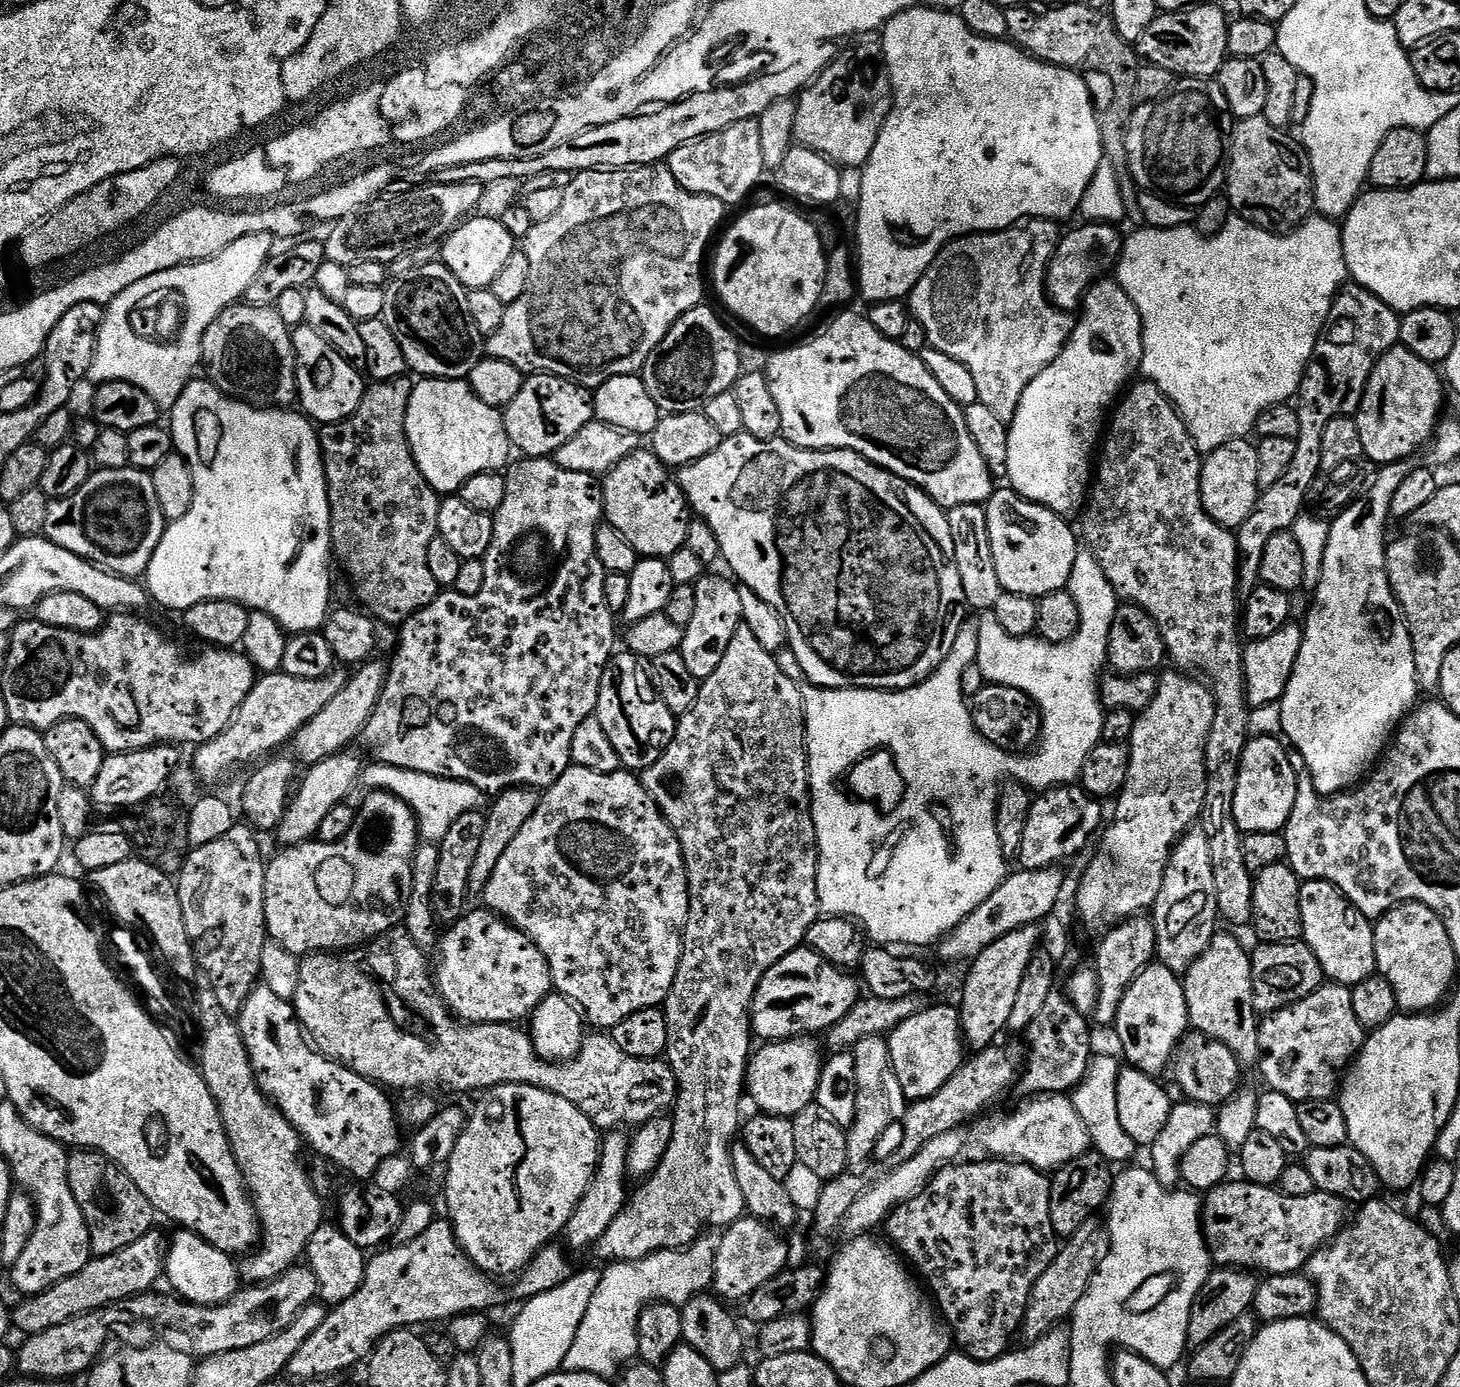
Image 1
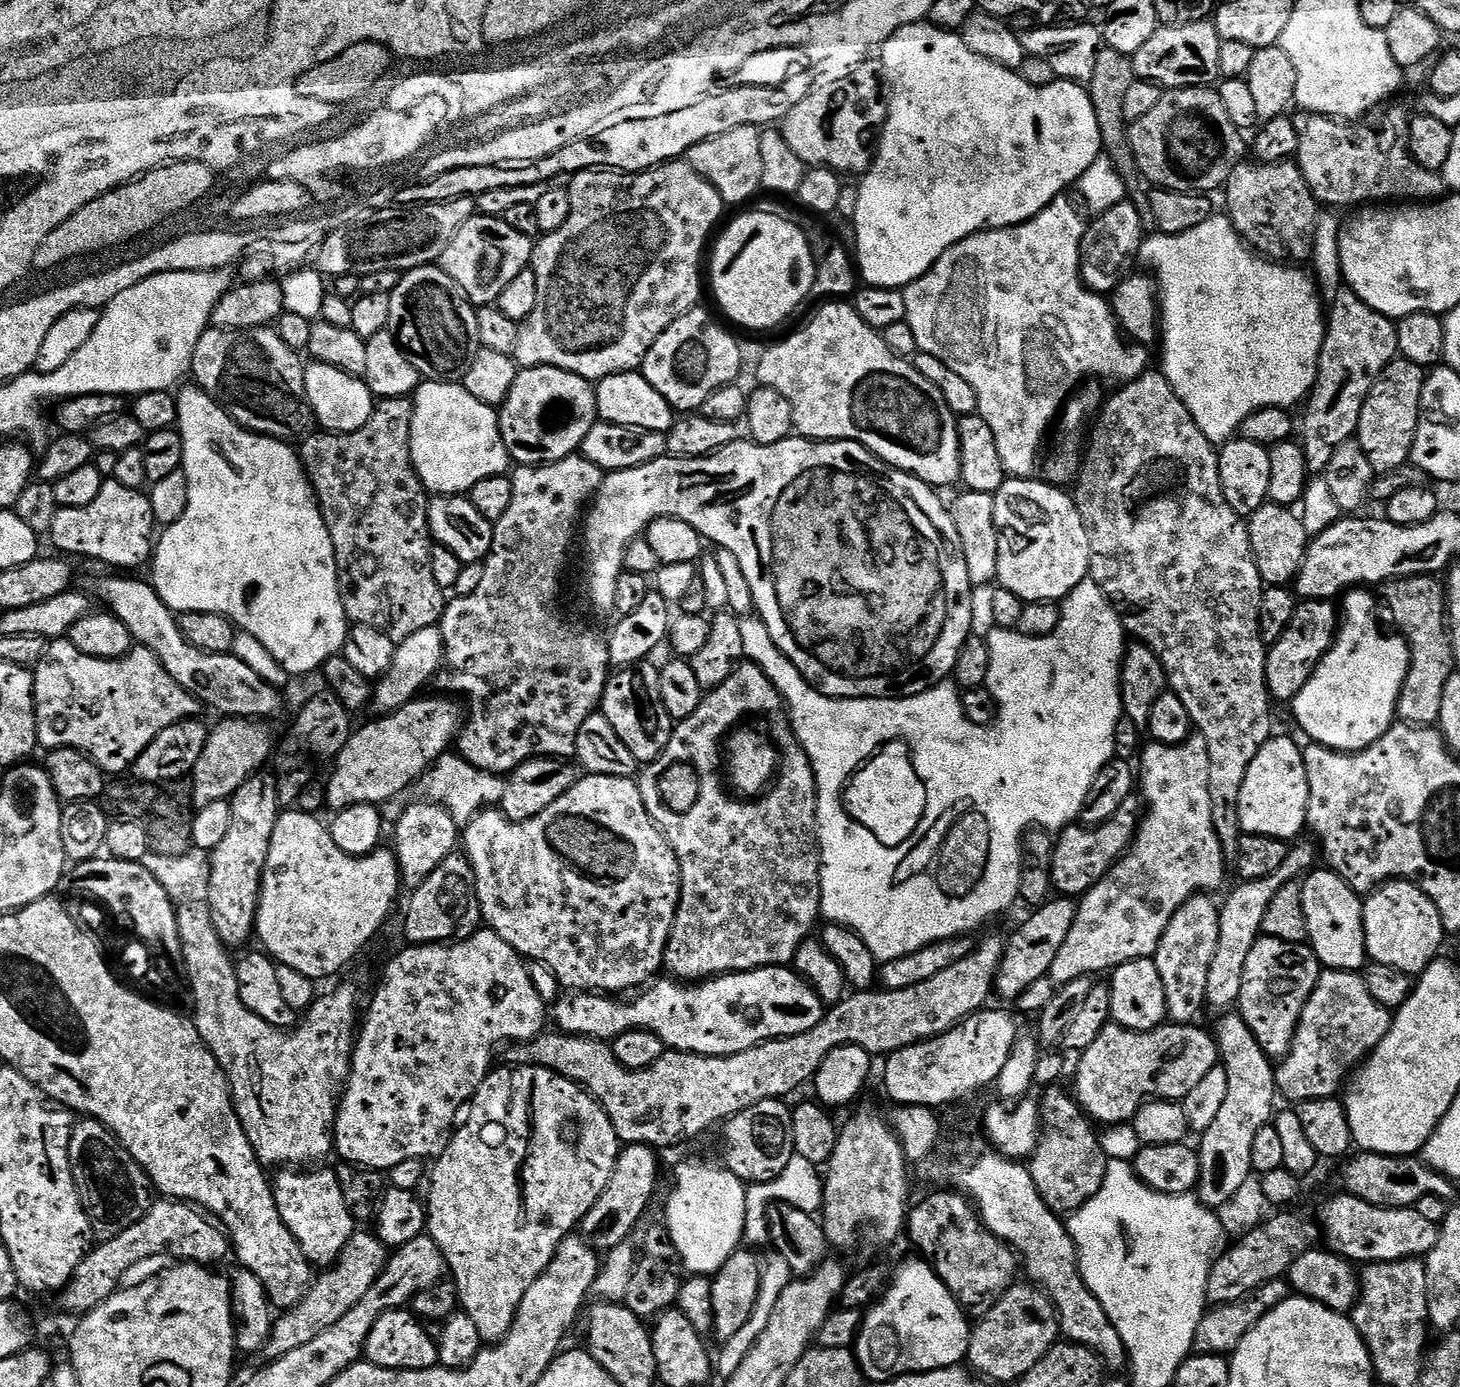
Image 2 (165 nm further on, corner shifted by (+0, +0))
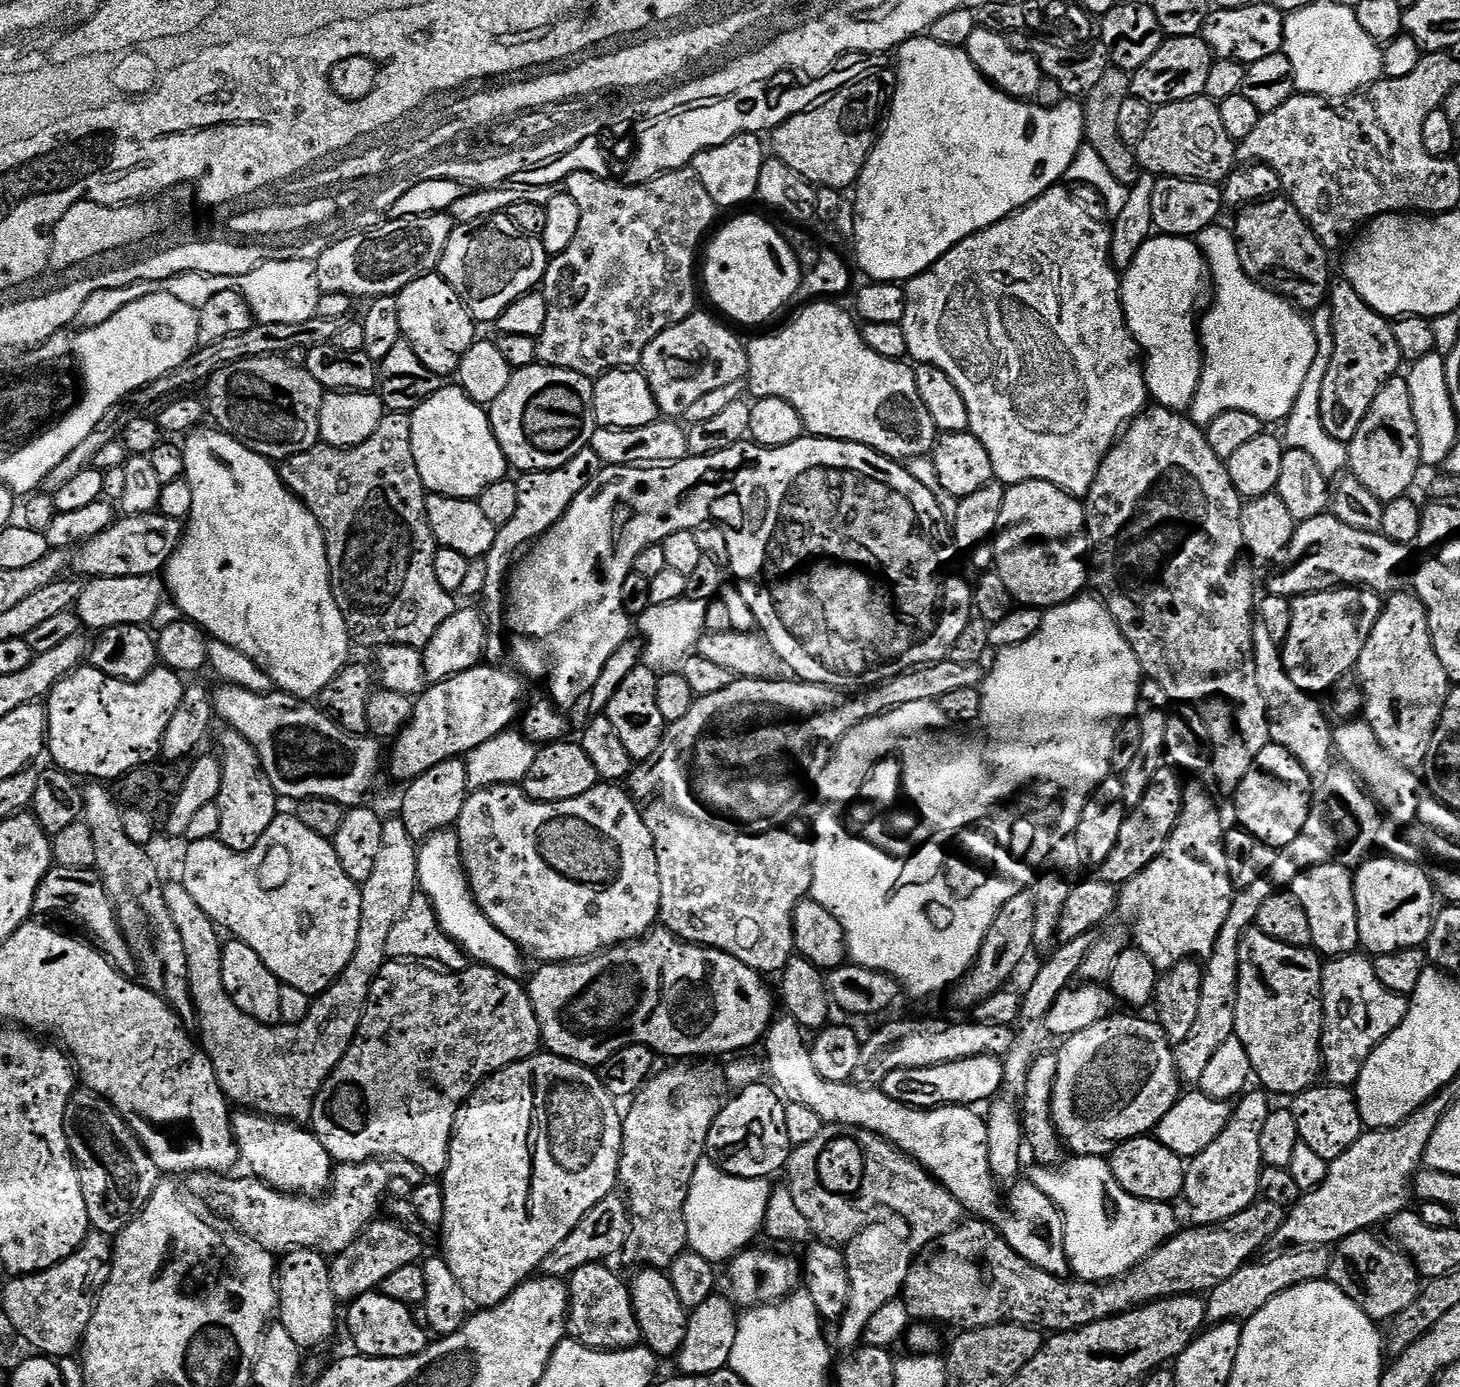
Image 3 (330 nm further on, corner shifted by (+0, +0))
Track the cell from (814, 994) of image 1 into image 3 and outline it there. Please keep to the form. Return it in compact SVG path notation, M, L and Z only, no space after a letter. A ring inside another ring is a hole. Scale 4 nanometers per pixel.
M653 930L648 933L646 936L641 936L638 940L629 940L626 944L615 944L612 948L605 948L602 952L597 952L596 955L588 957L586 960L577 960L575 962L569 962L567 964L544 964L543 966L537 967L540 968L532 976L532 981L529 984L526 984L526 991L528 993L528 1000L532 1003L532 1009L536 1015L536 1021L540 1027L540 1038L543 1044L543 1047L547 1049L551 1055L561 1056L567 1060L573 1060L575 1064L583 1064L585 1066L595 1066L606 1062L606 1058L610 1058L610 1054L614 1054L618 1051L619 1048L623 1048L626 1044L644 1044L647 1048L651 1048L653 1053L659 1054L660 1052L664 1056L676 1056L672 1058L692 1058L688 1056L724 1056L727 1052L736 1052L732 1054L740 1054L743 1048L748 1048L751 1044L759 1045L765 1037L765 1032L768 1031L768 1027L772 1024L774 1020L774 1013L772 1014L772 996L774 1000L774 992L767 988L764 985L765 977L761 973L756 972L750 966L746 966L742 962L738 962L738 958L734 958L730 954L725 952L720 952L717 948L702 948L698 944L686 944L683 940L677 940L671 932L667 930Z

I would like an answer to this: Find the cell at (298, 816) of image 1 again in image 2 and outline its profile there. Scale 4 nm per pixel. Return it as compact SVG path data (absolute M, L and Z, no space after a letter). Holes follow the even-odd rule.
M435 695L429 700L414 699L397 712L372 718L376 720L353 731L344 749L336 755L336 773L326 780L329 809L343 810L355 804L381 806L395 800L402 794L399 792L411 784L413 787L436 759L453 747L462 727L462 712L460 716L455 699Z

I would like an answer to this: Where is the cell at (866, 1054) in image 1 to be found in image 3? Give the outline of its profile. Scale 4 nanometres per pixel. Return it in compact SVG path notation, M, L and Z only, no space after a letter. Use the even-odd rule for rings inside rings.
M888 1218L885 1224L877 1228L861 1227L856 1237L843 1249L844 1261L850 1274L850 1294L848 1308L838 1321L840 1328L836 1332L836 1340L844 1350L852 1350L863 1341L867 1323L886 1302L897 1299L901 1293L908 1268L914 1259L910 1247L908 1224L899 1218Z

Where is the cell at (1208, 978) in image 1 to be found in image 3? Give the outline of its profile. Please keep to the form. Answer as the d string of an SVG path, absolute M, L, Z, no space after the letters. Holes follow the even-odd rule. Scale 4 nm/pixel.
M1245 1091L1235 1101L1226 1130L1222 1130L1202 1154L1187 1161L1182 1196L1192 1207L1193 1225L1217 1224L1226 1218L1234 1218L1234 1214L1242 1214L1242 1210L1256 1203L1260 1196L1260 1169L1264 1164L1260 1139L1270 1105L1269 1097L1263 1091L1252 1091Z

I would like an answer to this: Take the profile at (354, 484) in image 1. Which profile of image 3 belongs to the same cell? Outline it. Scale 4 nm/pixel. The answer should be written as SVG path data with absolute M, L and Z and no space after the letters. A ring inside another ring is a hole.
M389 411L378 422L378 430L353 448L331 448L323 442L302 454L294 454L279 465L282 482L318 518L326 542L332 593L342 610L349 637L369 650L387 644L405 644L422 650L434 638L438 626L458 610L457 597L442 586L434 574L438 547L424 512L424 483L414 462L410 442L410 419L403 412Z

